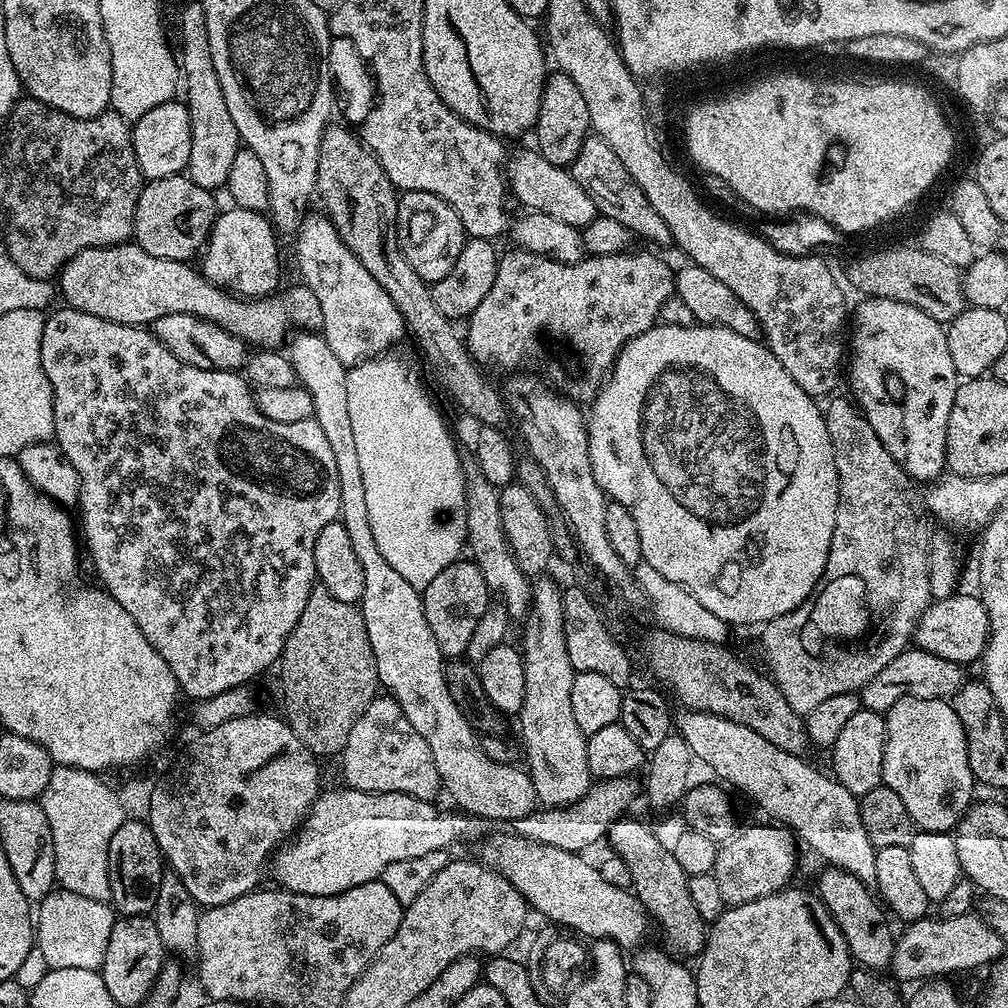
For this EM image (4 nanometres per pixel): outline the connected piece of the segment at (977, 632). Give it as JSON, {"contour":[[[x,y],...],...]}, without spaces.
{"contour":[[[957,594],[928,605],[916,627],[914,644],[930,654],[938,654],[938,658],[946,658],[946,662],[971,666],[983,657],[989,630],[988,611],[979,595]]]}

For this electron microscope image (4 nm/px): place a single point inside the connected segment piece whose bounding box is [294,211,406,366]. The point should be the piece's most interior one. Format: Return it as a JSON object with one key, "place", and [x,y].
{"place":[359,320]}

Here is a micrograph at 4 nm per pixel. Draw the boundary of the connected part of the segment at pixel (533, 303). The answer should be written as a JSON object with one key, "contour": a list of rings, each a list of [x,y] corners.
{"contour":[[[523,250],[511,251],[508,253],[505,251],[501,255],[498,274],[494,278],[494,286],[490,286],[490,290],[487,292],[486,298],[482,298],[482,303],[478,306],[478,310],[474,310],[474,314],[469,316],[466,321],[466,327],[468,327],[468,332],[466,331],[468,352],[472,355],[472,359],[485,369],[512,368],[508,370],[520,370],[523,369],[520,368],[523,364],[537,364],[540,367],[538,369],[539,375],[560,395],[577,402],[591,402],[595,400],[596,395],[600,393],[600,388],[604,385],[604,381],[608,378],[608,373],[612,370],[612,364],[615,363],[616,356],[624,348],[624,344],[628,340],[634,339],[638,334],[650,330],[653,324],[657,323],[659,316],[656,315],[663,310],[664,303],[668,299],[670,301],[673,299],[676,291],[674,268],[671,268],[666,261],[659,260],[656,256],[651,256],[648,252],[636,252],[637,250],[619,252],[609,256],[589,255],[576,264],[560,264],[551,256],[539,256],[533,252],[525,252]]]}

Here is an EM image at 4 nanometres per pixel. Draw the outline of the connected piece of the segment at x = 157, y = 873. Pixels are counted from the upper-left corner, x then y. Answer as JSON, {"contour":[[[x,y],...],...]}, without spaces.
{"contour":[[[125,819],[122,826],[110,838],[108,855],[110,870],[110,901],[120,916],[147,916],[157,902],[158,886],[166,873],[166,861],[160,855],[160,847],[143,819]]]}

